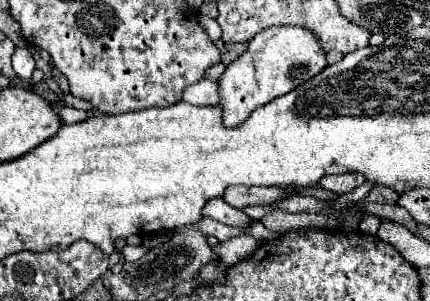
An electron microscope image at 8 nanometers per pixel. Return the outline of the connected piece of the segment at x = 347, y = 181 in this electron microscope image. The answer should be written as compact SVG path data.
M343 173L343 175L329 175L329 177L323 177L323 181L319 181L319 185L327 191L333 191L337 195L341 193L349 193L353 191L355 187L363 185L367 179L365 175L361 173Z

